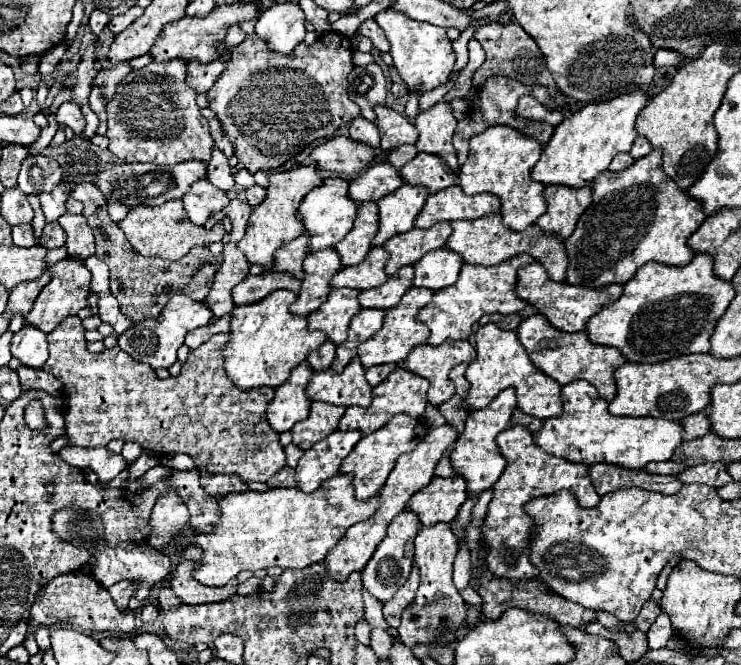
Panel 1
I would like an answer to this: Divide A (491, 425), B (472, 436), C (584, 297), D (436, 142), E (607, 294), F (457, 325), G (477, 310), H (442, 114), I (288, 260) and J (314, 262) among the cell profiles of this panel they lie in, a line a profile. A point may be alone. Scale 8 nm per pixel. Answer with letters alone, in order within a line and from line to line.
A B
C E
D H
F G
I
J

